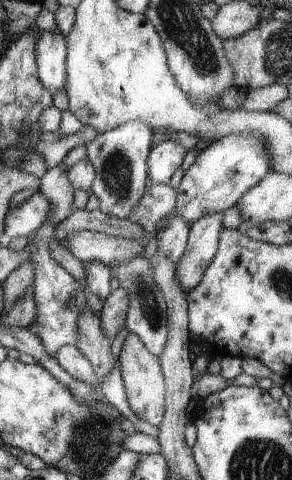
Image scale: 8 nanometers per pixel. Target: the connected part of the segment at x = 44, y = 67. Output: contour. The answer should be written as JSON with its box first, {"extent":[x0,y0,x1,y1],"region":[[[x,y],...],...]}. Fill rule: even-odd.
{"extent":[37,31,67,94],"region":[[[43,31],[37,38],[37,67],[40,82],[51,94],[65,88],[67,82],[66,57],[67,42],[65,36],[59,32]]]}

